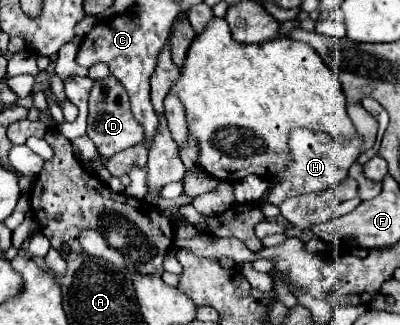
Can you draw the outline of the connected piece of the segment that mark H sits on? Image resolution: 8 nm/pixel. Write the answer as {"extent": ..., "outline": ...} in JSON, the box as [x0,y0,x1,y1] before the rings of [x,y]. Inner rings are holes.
{"extent":[268,129,360,207],"outline":[[[296,129],[290,135],[290,153],[292,153],[292,163],[286,169],[282,169],[280,173],[276,173],[278,185],[270,191],[270,197],[268,197],[268,201],[278,207],[282,201],[286,201],[290,197],[340,187],[348,177],[348,167],[358,159],[360,135],[356,135],[352,141],[336,141],[324,133]]]}

